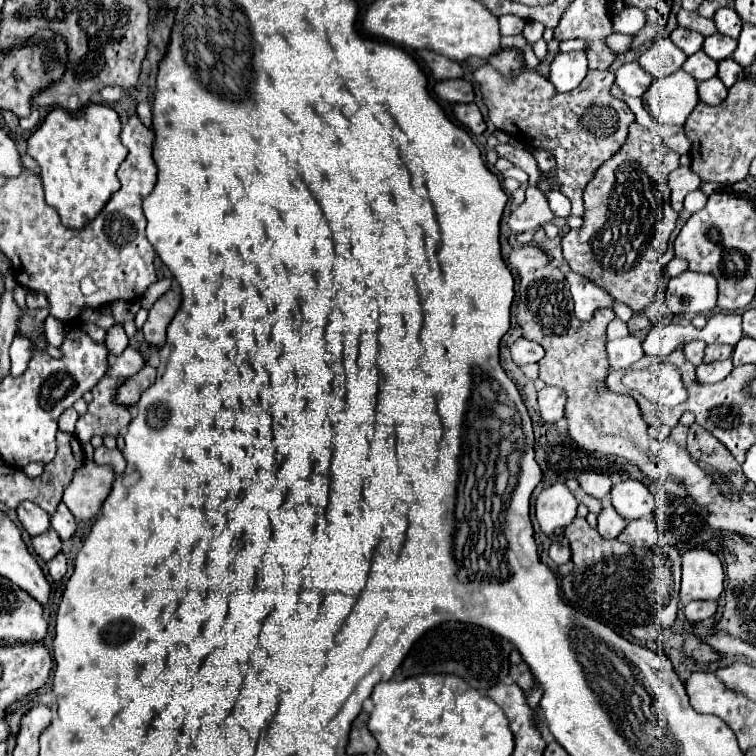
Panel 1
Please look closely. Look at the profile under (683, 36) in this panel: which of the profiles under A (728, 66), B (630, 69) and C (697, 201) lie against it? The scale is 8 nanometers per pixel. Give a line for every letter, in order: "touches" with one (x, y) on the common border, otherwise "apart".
A: apart
B: apart
C: apart

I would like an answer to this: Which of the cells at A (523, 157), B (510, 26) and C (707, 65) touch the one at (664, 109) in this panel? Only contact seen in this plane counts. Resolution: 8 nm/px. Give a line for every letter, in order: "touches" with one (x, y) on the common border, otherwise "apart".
A: apart
B: apart
C: touches (689, 74)

